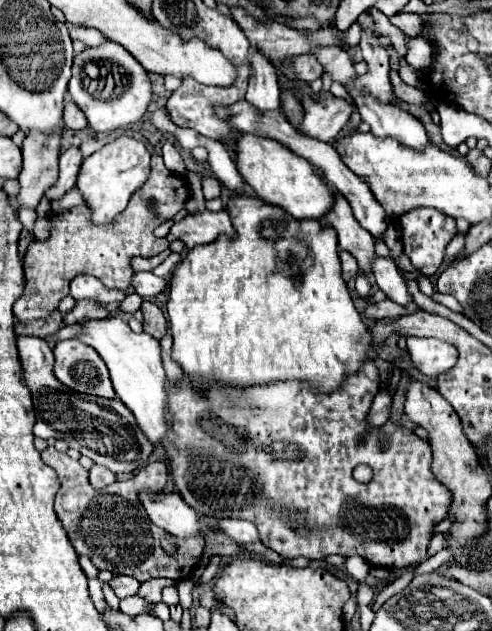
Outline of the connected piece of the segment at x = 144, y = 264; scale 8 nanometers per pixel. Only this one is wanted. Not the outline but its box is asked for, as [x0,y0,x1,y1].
[131,250,169,272]

